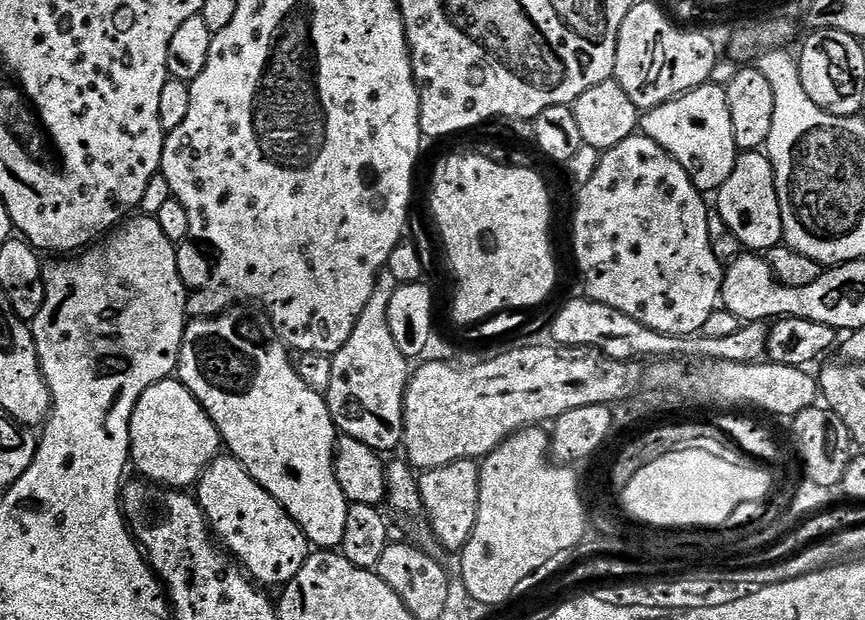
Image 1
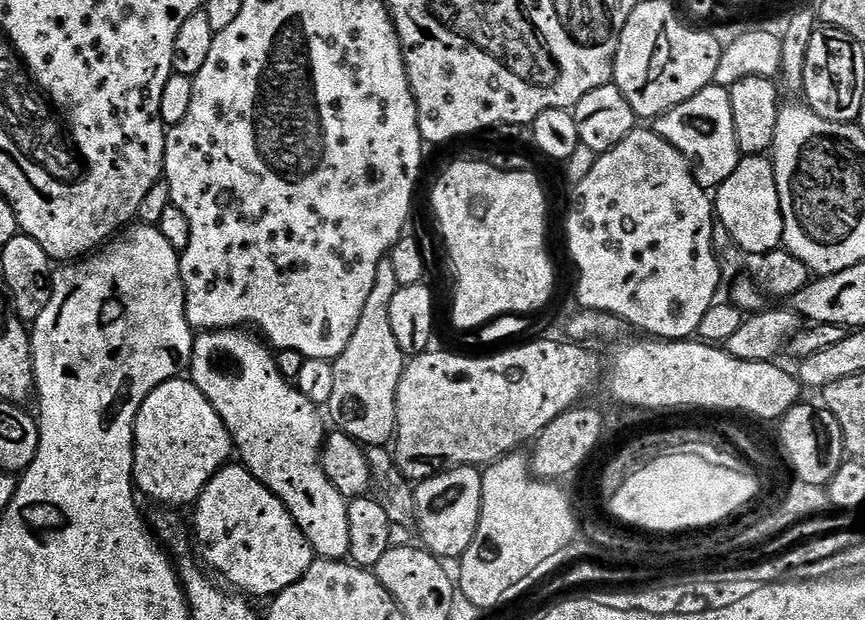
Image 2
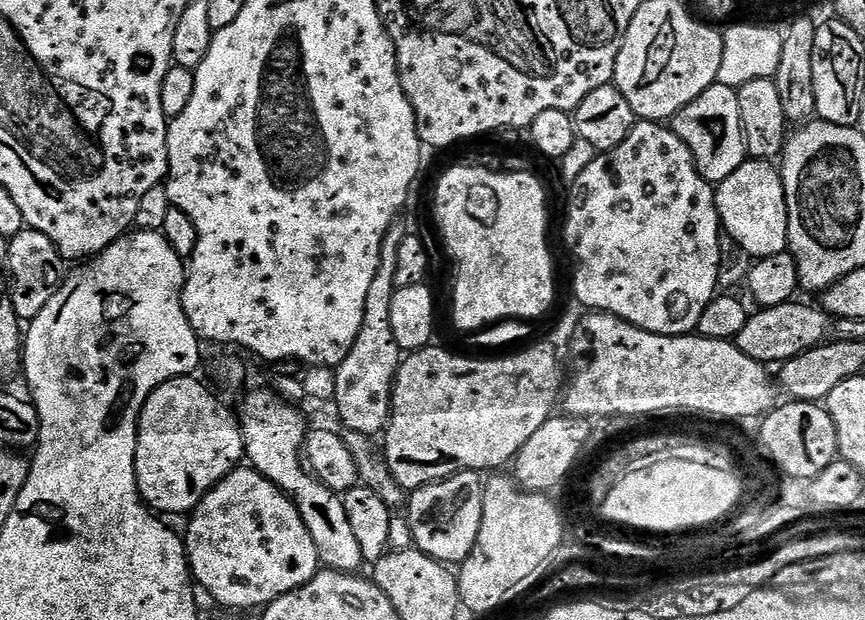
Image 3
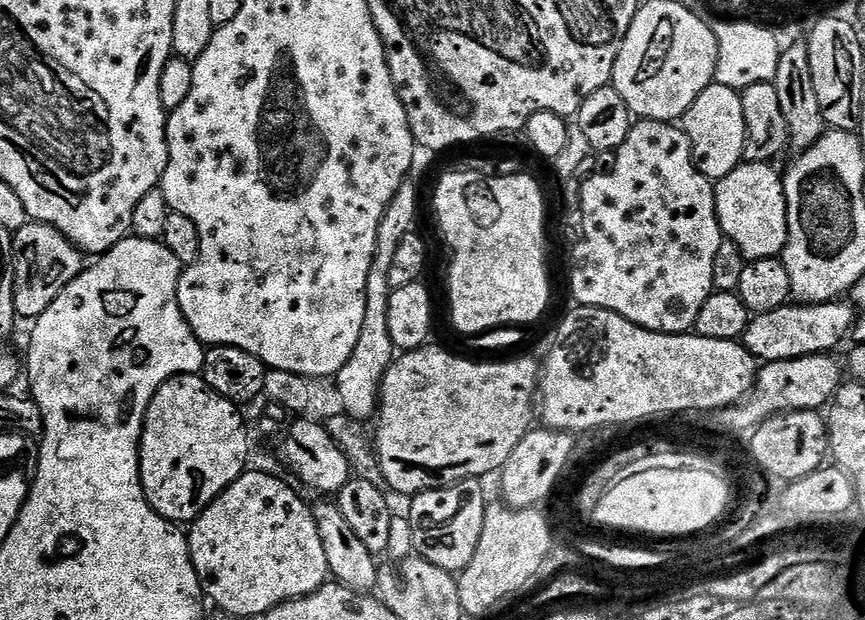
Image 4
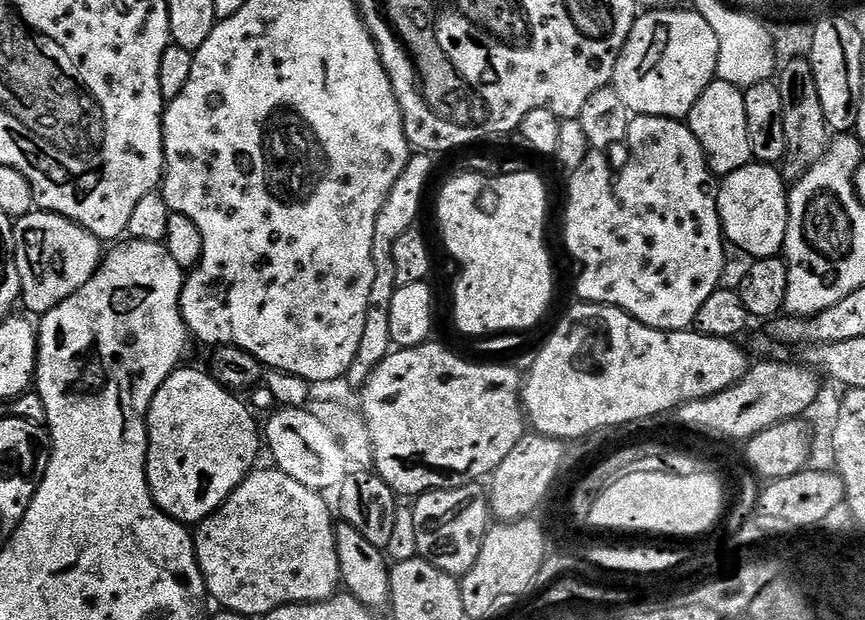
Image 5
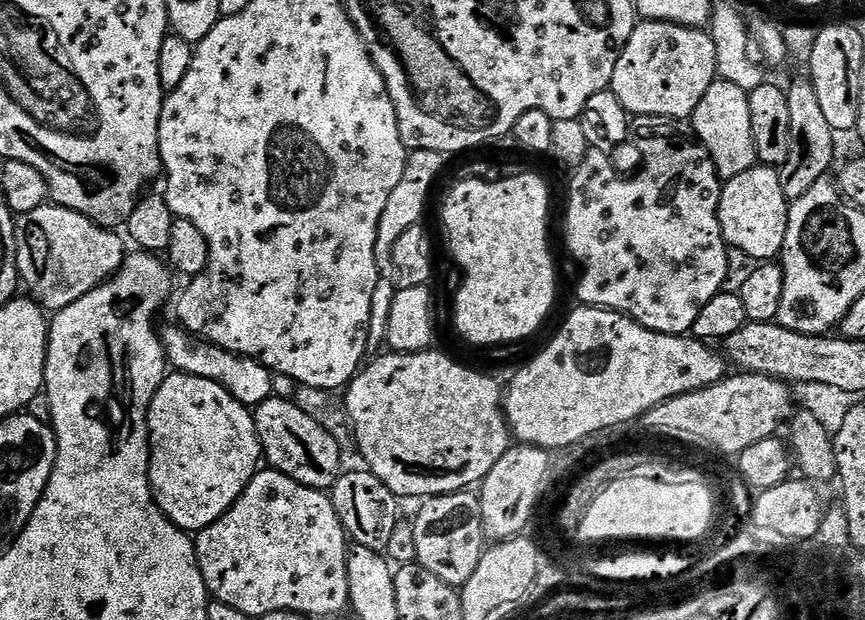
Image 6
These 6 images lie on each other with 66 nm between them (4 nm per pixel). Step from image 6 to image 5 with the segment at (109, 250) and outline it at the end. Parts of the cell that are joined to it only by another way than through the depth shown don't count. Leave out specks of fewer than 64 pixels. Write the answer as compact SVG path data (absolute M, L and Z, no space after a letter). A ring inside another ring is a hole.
M33 210L13 223L21 307L41 316L76 293L100 268L103 243L74 221L53 212Z

